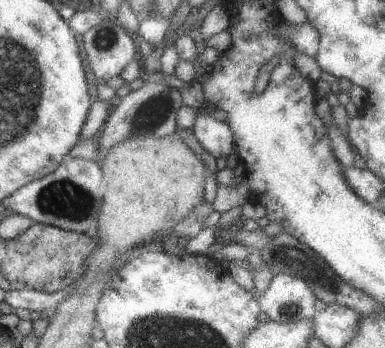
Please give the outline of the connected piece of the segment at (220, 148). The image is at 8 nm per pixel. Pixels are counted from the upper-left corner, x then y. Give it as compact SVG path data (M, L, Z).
M202 108L196 114L193 133L204 150L214 158L228 158L235 148L232 129L226 121L220 121L205 113Z

